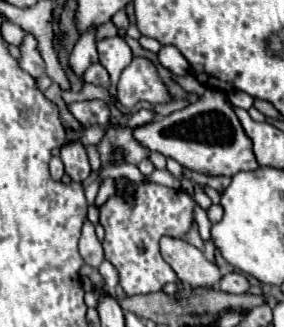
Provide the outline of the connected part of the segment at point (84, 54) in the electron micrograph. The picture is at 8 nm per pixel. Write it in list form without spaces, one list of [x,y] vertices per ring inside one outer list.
[[[94,28],[88,30],[84,36],[80,36],[80,40],[76,42],[72,54],[70,54],[70,68],[74,70],[74,74],[82,80],[84,72],[90,64],[98,62],[98,52],[96,52],[96,44],[94,44]]]

